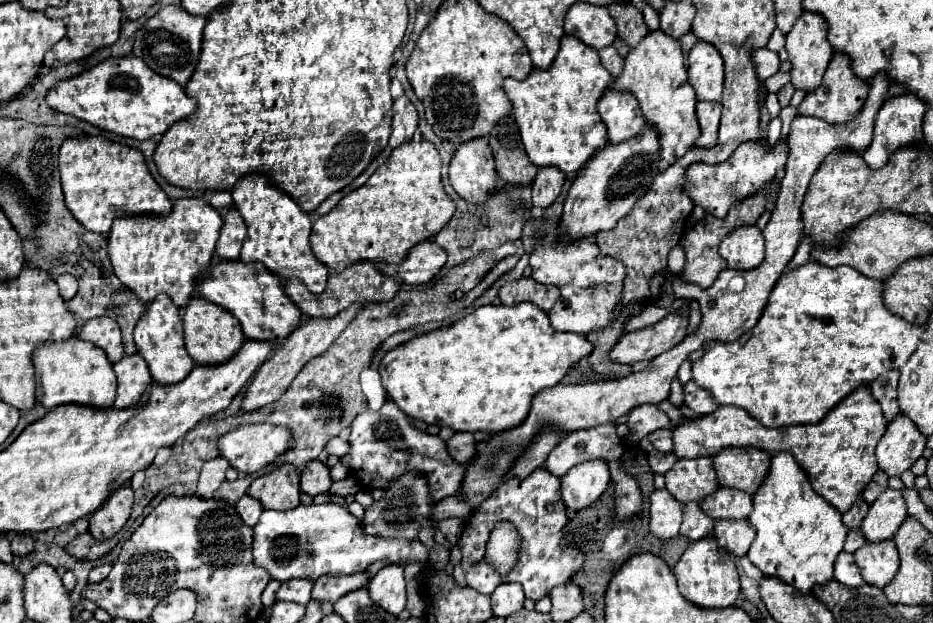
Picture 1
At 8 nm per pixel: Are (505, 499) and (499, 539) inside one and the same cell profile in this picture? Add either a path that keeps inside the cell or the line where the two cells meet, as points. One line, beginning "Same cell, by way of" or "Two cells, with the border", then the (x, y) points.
Two cells, with the border (518, 560), (521, 536), (517, 531), (516, 525), (512, 524), (509, 520), (502, 520), (495, 525), (495, 528), (489, 535), (483, 559)

